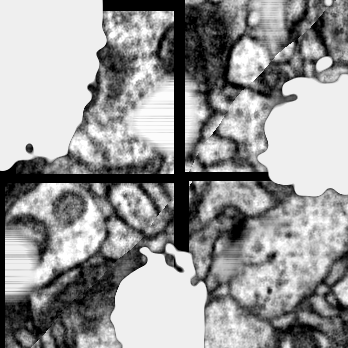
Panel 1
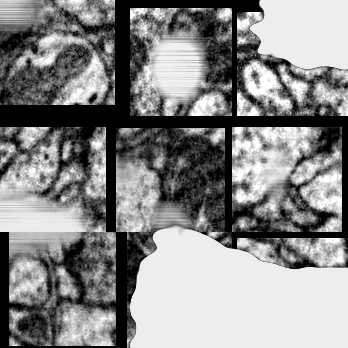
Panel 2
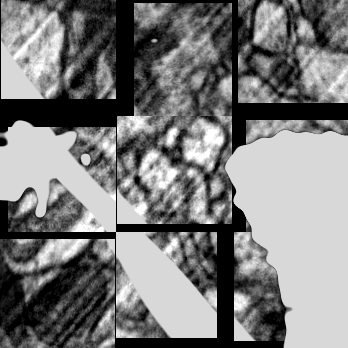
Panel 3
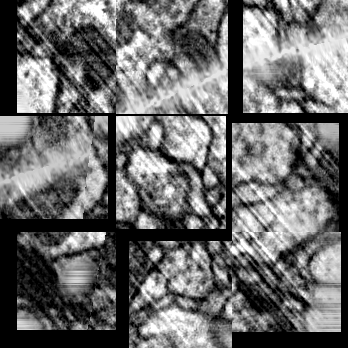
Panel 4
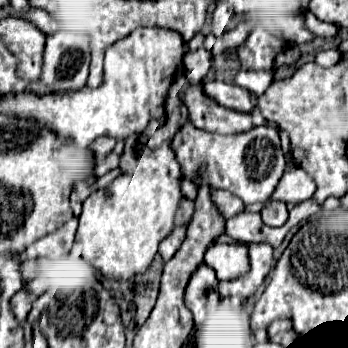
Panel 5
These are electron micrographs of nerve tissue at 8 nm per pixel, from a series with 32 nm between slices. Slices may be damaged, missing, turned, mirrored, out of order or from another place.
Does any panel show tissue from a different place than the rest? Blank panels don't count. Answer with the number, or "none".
5

